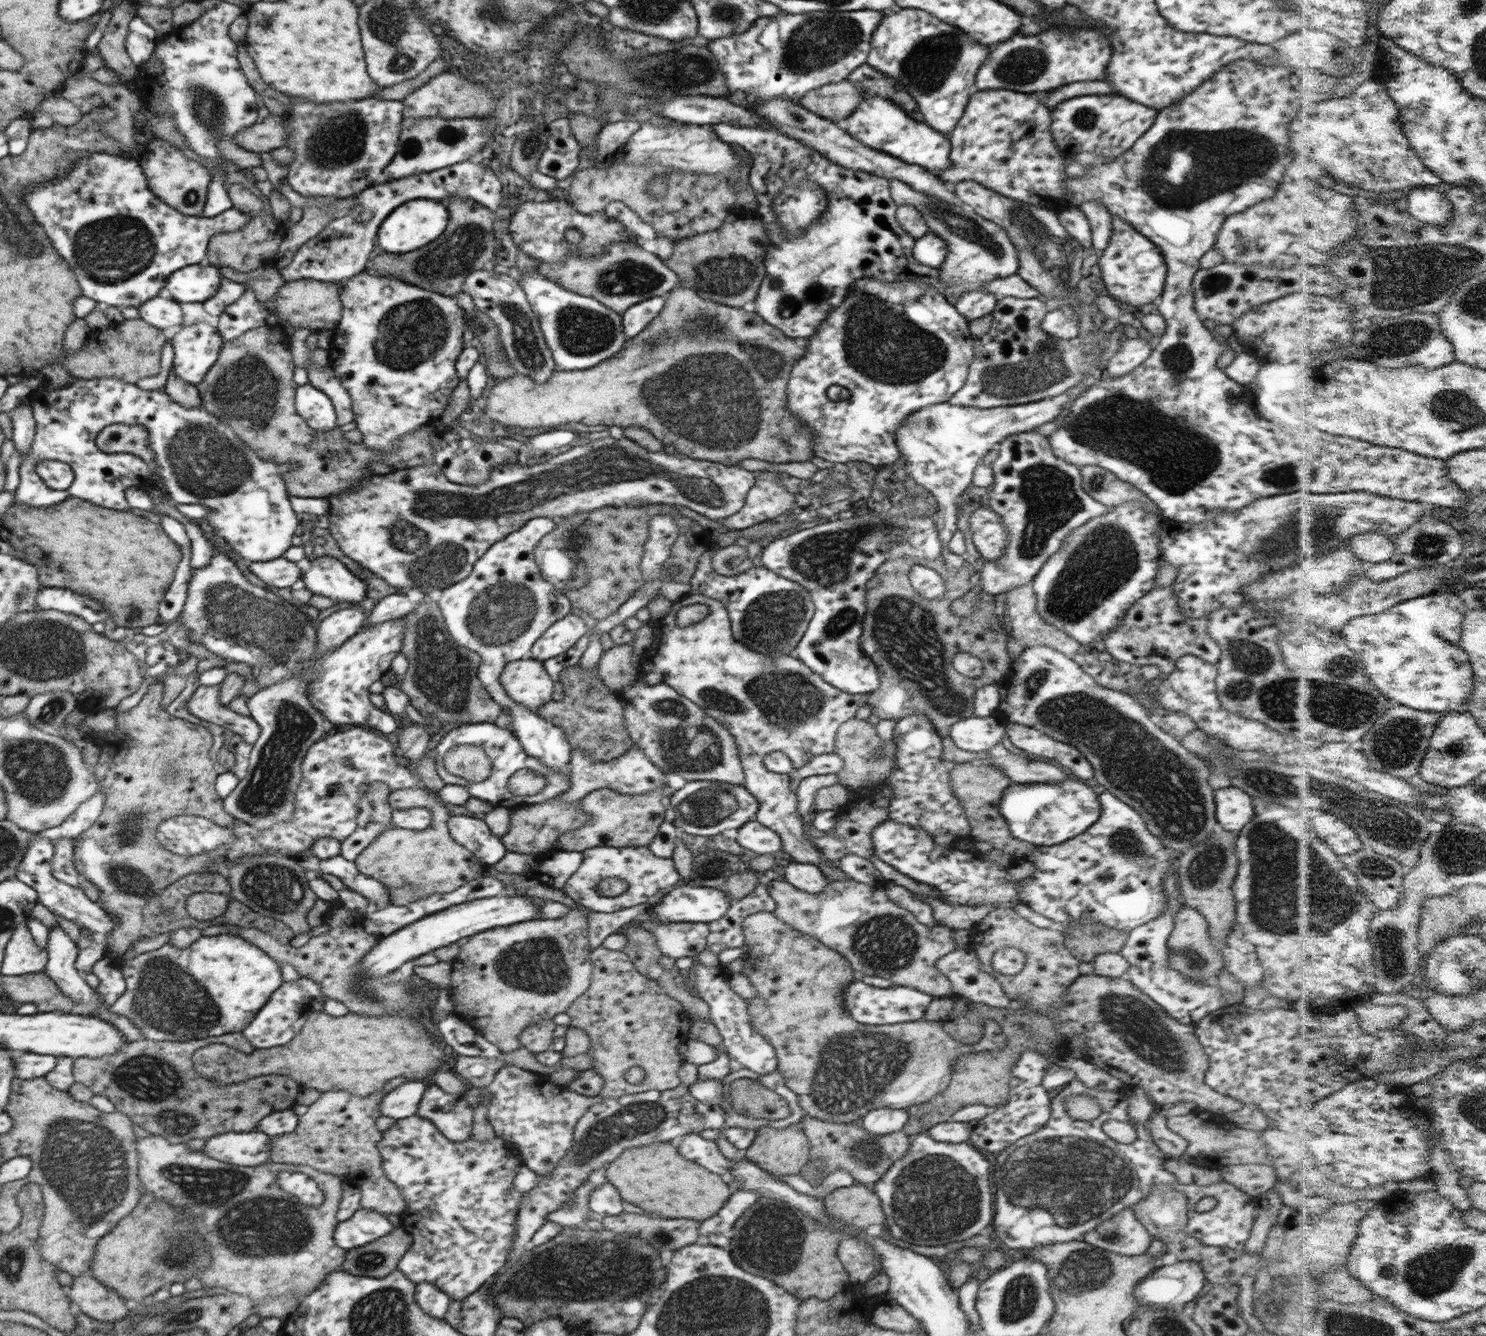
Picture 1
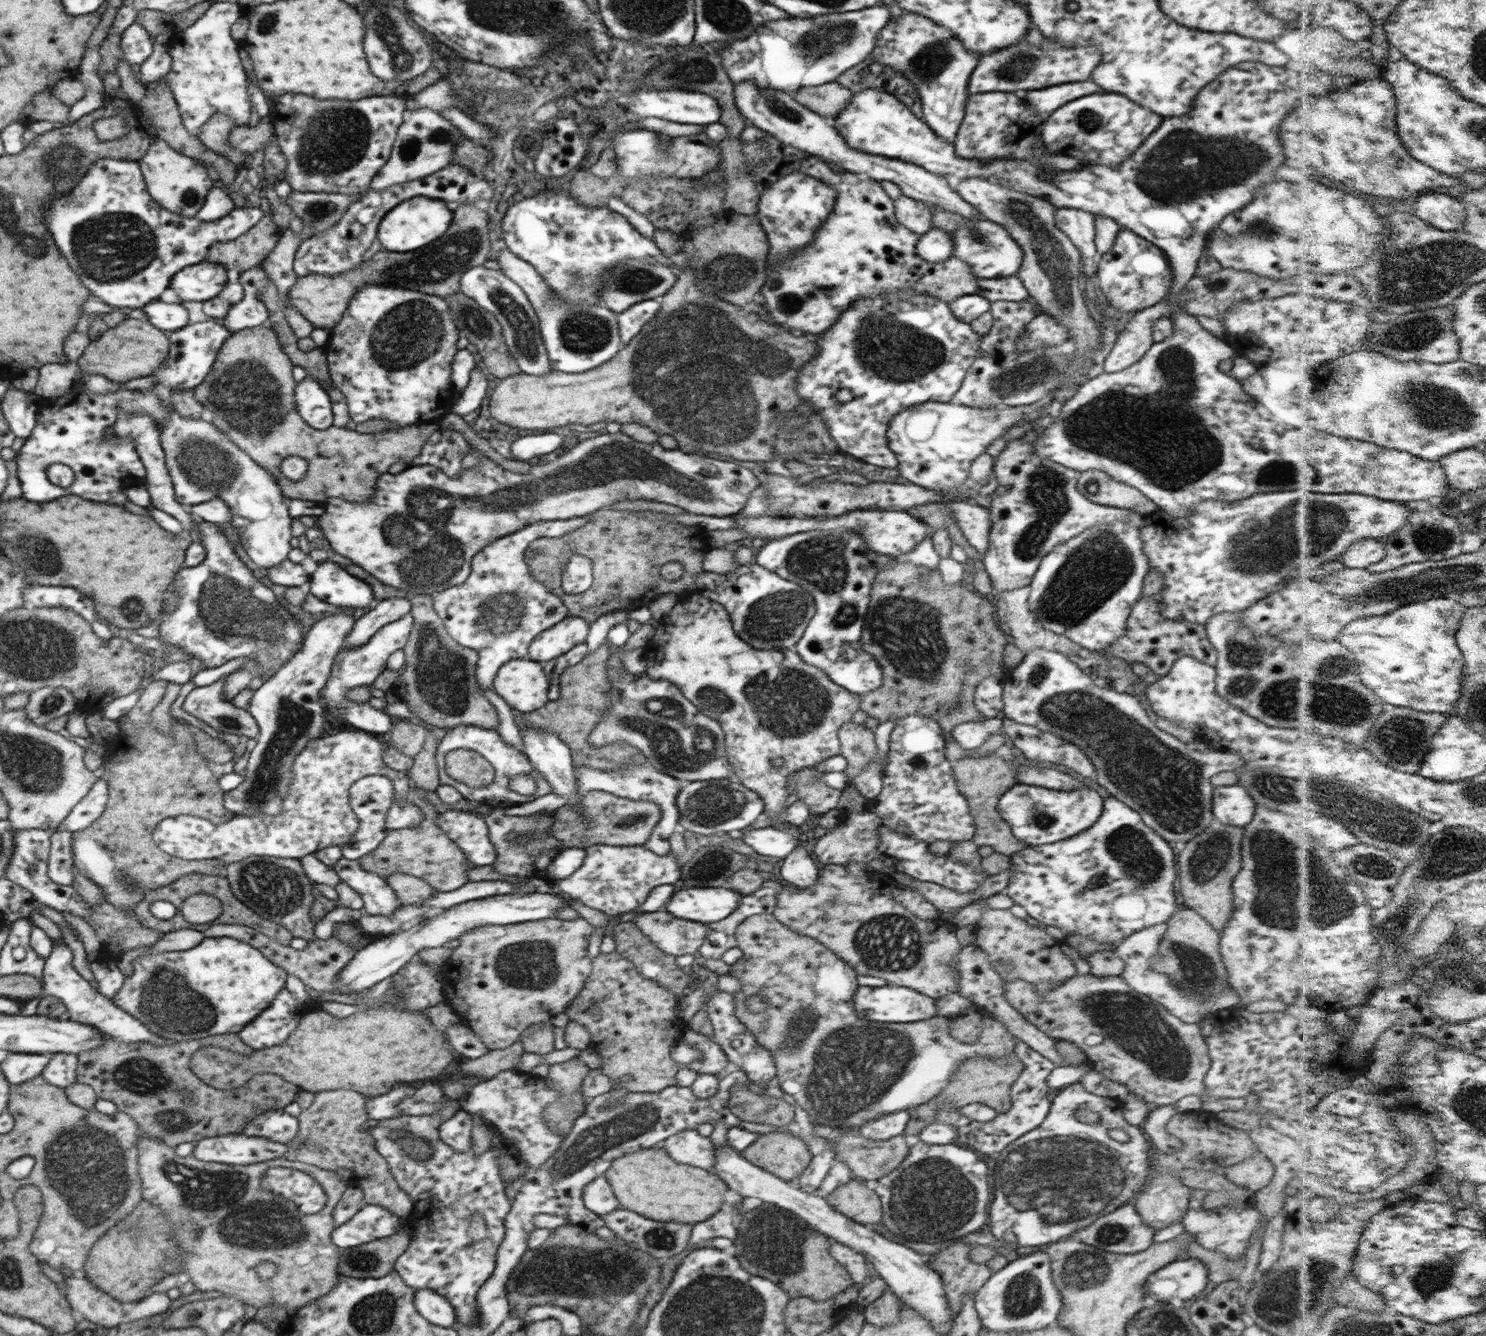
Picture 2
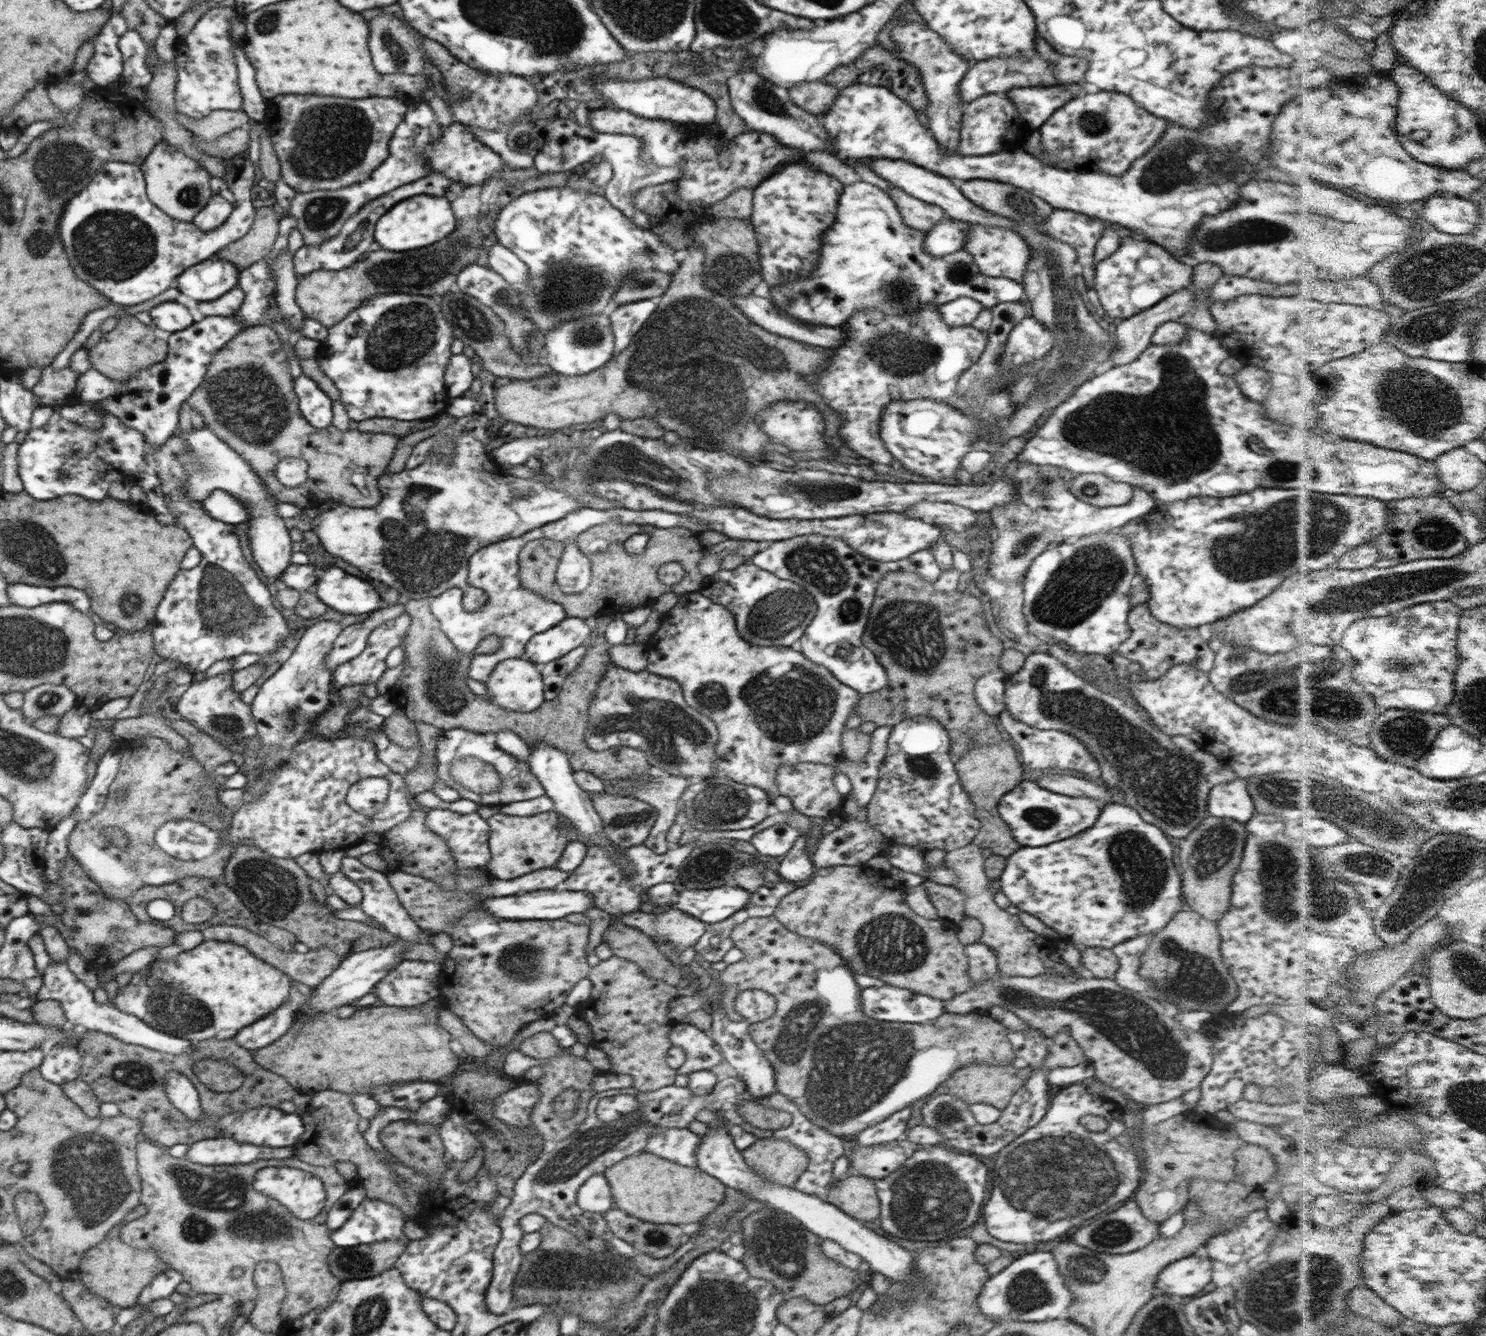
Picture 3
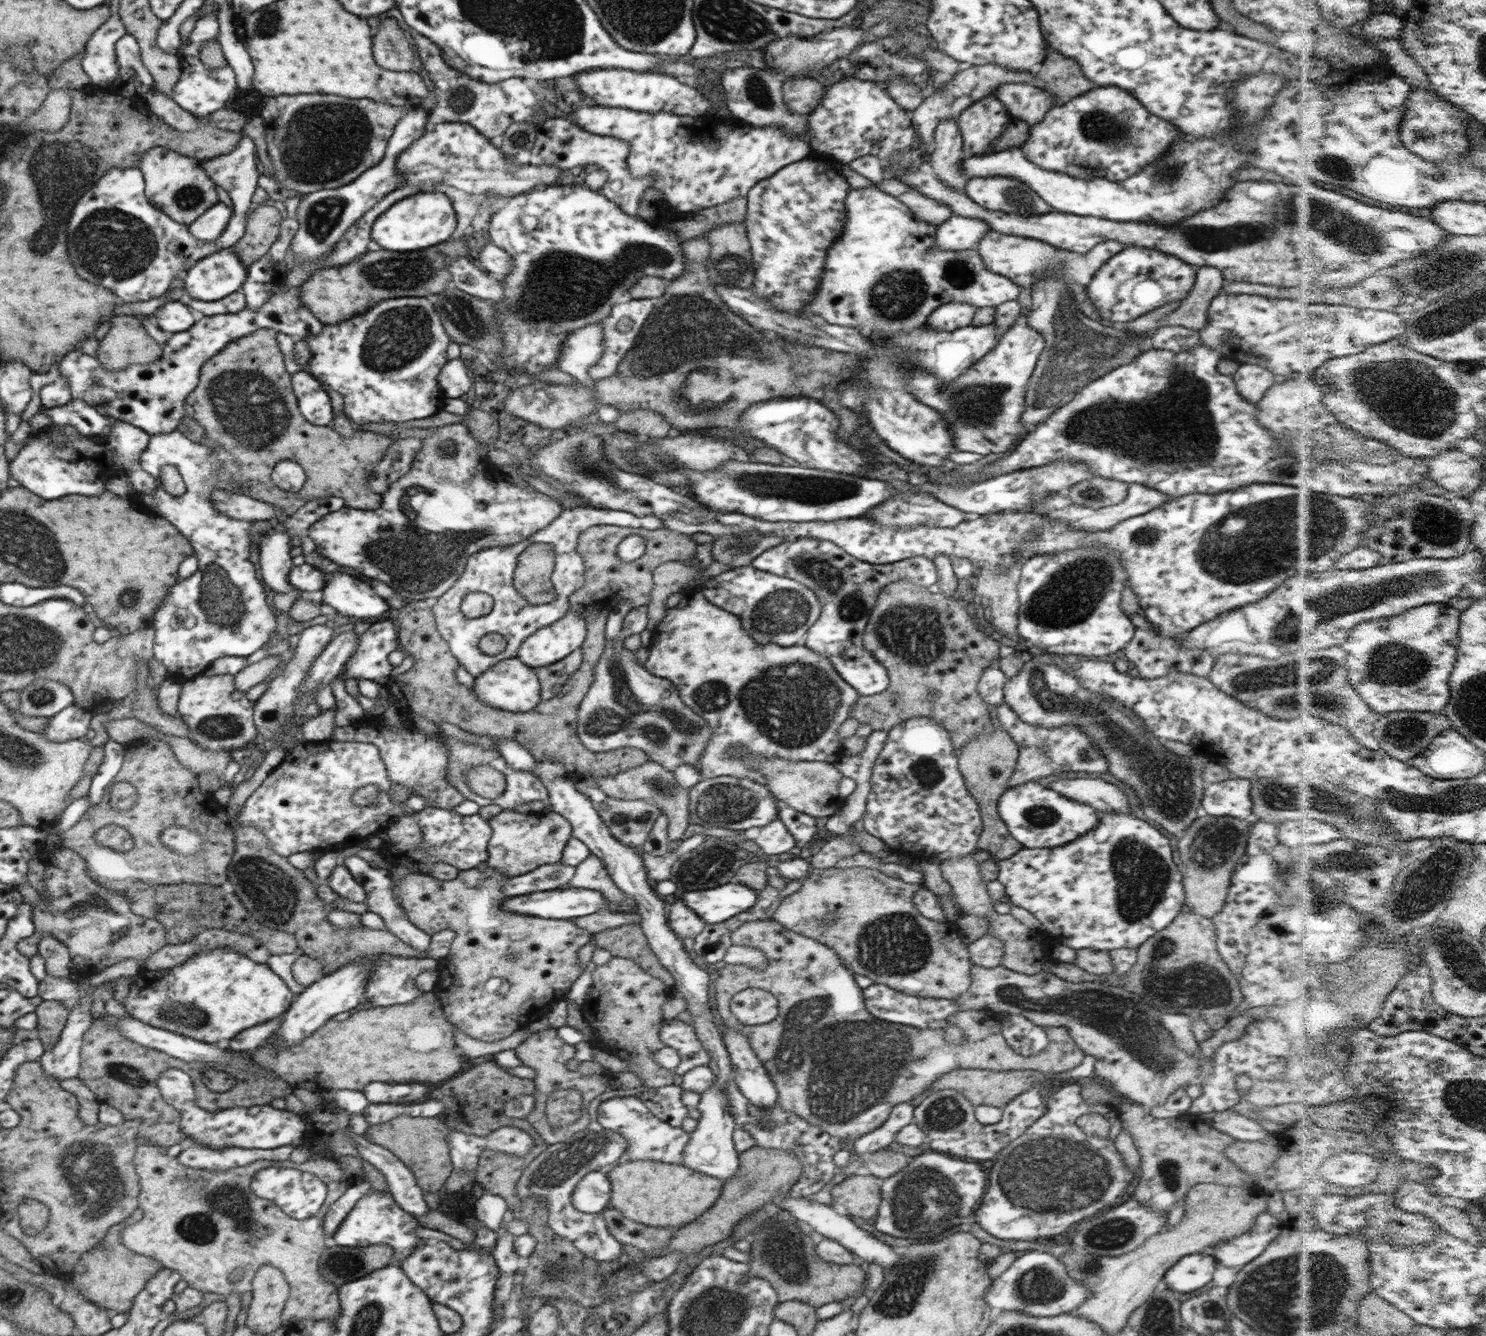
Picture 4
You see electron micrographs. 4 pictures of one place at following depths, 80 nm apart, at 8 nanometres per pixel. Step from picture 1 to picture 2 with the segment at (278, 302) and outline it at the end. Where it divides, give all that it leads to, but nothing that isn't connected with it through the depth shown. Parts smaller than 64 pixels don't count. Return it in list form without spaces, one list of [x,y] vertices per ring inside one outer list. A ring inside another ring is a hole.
[[[459,205],[457,210],[451,209],[452,219],[449,228],[437,238],[435,242],[410,250],[409,252],[394,253],[389,251],[377,251],[367,261],[361,261],[351,270],[343,271],[336,275],[310,274],[296,277],[295,284],[289,289],[288,302],[299,314],[305,317],[307,322],[310,322],[313,327],[330,329],[335,326],[345,309],[348,307],[348,302],[352,296],[362,286],[366,284],[380,284],[381,286],[389,286],[395,288],[404,288],[405,290],[414,290],[425,294],[437,295],[446,297],[460,290],[459,277],[460,273],[474,266],[484,266],[489,258],[489,234],[494,226],[490,215],[487,211],[483,211],[473,205]]]

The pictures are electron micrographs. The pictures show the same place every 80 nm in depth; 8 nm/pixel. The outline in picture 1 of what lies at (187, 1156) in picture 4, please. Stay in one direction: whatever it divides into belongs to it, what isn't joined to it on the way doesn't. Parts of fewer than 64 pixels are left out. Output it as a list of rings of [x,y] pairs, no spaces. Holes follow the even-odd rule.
[[[254,1130],[216,1134],[206,1138],[205,1156],[235,1166],[257,1166],[268,1161],[270,1137]]]

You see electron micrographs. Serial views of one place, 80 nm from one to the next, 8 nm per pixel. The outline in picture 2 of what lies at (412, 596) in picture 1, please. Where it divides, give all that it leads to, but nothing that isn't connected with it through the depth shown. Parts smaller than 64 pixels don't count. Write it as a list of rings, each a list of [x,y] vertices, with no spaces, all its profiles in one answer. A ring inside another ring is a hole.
[[[409,597],[391,598],[377,601],[375,607],[370,606],[367,613],[354,620],[349,634],[344,637],[340,650],[356,648],[368,641],[380,627],[397,620],[401,615],[409,613]]]

